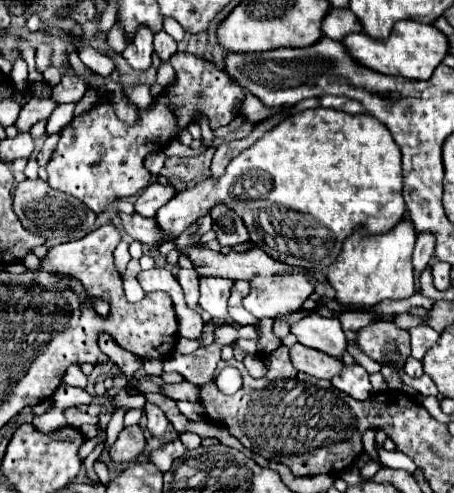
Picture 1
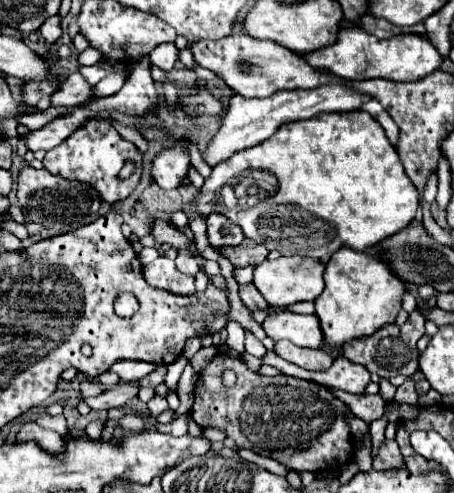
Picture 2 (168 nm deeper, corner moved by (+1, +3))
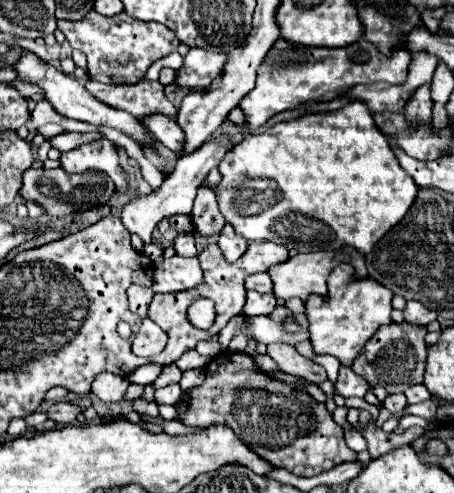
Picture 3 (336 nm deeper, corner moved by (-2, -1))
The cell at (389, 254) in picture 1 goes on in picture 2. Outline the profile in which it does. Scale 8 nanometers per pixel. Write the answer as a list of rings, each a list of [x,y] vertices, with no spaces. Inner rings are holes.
[[[347,246],[339,248],[325,268],[325,290],[315,300],[315,314],[321,324],[325,346],[343,346],[393,324],[401,310],[403,294],[403,284],[399,284],[379,260],[371,260],[365,252],[351,252]]]

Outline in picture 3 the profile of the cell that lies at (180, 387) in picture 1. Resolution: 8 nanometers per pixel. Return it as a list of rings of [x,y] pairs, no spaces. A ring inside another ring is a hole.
[[[56,402],[56,404],[52,404],[46,412],[48,412],[48,416],[50,416],[54,422],[58,422],[58,424],[62,424],[62,426],[68,426],[68,424],[74,424],[74,422],[76,422],[76,416],[82,414],[84,408],[80,408],[80,406],[76,406],[76,404],[70,404],[70,402]]]

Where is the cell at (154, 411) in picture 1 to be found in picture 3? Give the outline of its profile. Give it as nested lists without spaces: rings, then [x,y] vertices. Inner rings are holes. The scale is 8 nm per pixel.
[[[170,384],[166,388],[160,388],[156,390],[156,404],[158,406],[164,406],[164,404],[176,404],[182,396],[182,390],[178,384]]]

